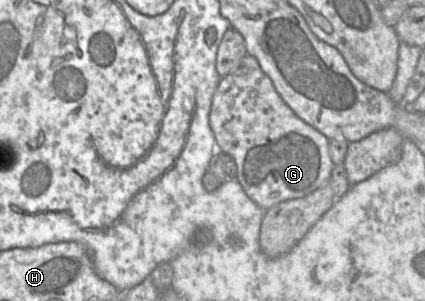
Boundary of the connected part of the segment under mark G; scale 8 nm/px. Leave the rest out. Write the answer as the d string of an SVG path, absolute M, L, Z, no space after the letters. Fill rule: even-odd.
M247 54L230 74L220 79L212 99L209 123L215 136L215 147L233 157L237 164L237 180L247 196L263 210L282 201L305 197L330 183L334 167L330 140L290 109L252 55Z

